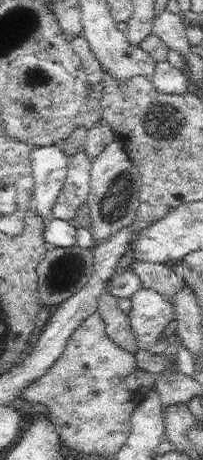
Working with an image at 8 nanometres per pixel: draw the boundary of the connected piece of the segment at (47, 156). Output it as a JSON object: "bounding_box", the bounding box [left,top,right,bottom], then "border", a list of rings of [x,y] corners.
{"bounding_box":[30,144,69,219],"border":[[[60,144],[33,147],[30,162],[34,177],[33,207],[43,219],[49,219],[67,177],[69,155]]]}

